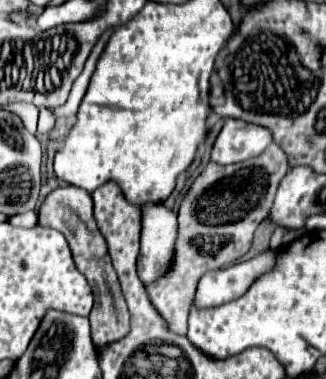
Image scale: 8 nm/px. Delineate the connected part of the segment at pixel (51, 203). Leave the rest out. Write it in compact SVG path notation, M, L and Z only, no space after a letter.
M58 186L54 188L44 202L40 204L38 210L38 226L48 226L54 230L60 230L72 250L72 258L76 268L86 276L92 294L94 294L94 306L90 312L90 326L92 326L92 340L94 346L100 350L104 346L110 346L118 340L122 340L130 332L130 322L128 322L128 308L116 278L116 272L110 264L110 256L106 250L106 242L100 236L100 230L94 222L92 216L92 198L86 190L76 188L76 186Z

